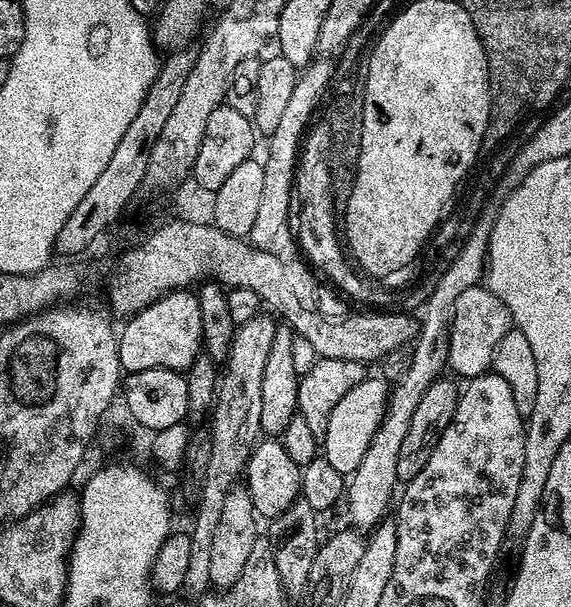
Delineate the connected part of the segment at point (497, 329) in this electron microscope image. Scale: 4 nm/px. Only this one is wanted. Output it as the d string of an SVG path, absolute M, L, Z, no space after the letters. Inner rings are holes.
M481 284L468 287L460 299L454 301L454 314L450 317L448 365L462 379L478 377L493 366L497 345L512 329L510 309L492 291Z

